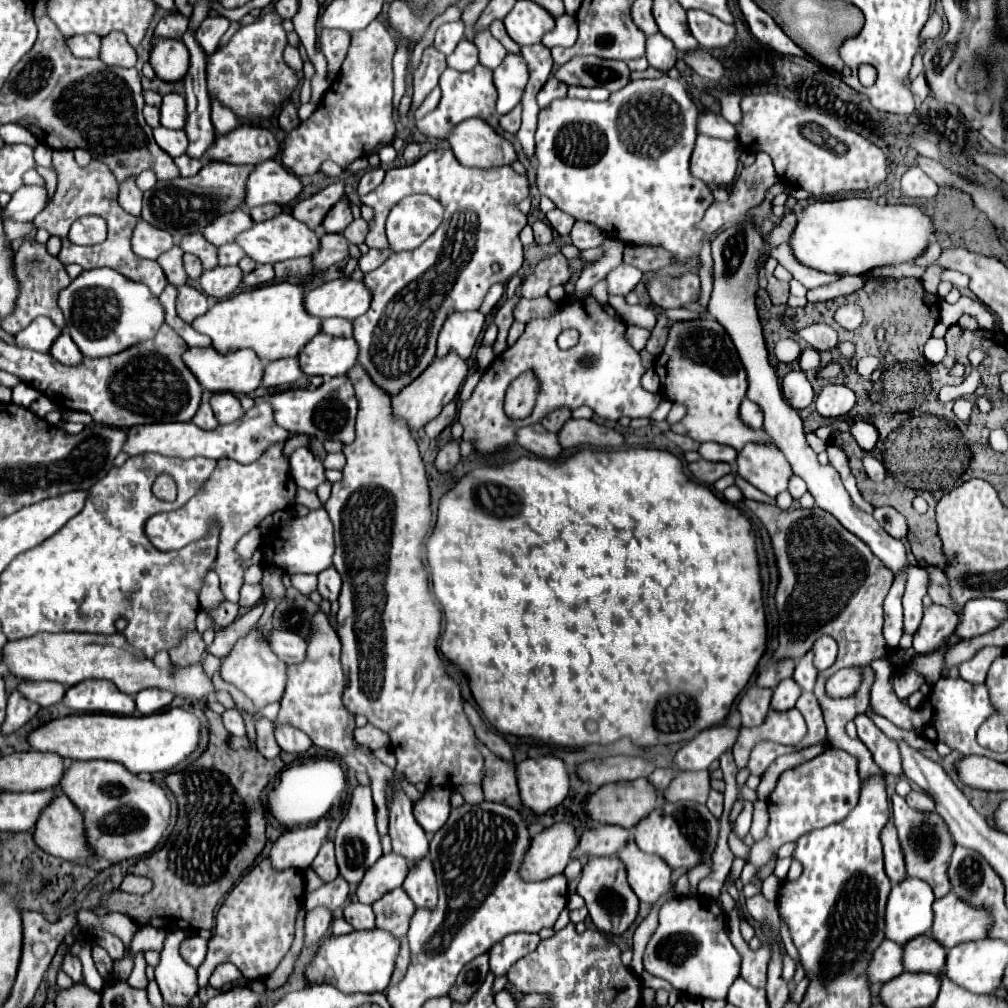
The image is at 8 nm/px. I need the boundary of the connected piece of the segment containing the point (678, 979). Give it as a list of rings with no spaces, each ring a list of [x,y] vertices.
[[[678,896],[668,900],[660,908],[660,924],[654,936],[650,938],[644,952],[644,970],[650,974],[668,980],[674,988],[678,988],[686,996],[694,998],[726,998],[732,982],[740,976],[740,954],[732,946],[726,932],[726,916],[716,900],[706,896]]]

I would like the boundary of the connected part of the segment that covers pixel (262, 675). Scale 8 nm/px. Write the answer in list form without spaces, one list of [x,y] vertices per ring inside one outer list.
[[[264,628],[262,632],[252,630],[248,636],[238,640],[232,652],[228,654],[228,658],[222,660],[222,668],[220,668],[222,680],[234,684],[240,692],[244,692],[254,702],[256,708],[264,708],[270,702],[278,702],[280,696],[284,694],[284,680],[286,680],[284,678],[286,664],[278,660],[278,656],[268,648],[266,630],[268,628]]]

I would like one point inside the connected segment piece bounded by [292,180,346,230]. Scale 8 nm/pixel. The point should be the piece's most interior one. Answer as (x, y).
(311, 211)

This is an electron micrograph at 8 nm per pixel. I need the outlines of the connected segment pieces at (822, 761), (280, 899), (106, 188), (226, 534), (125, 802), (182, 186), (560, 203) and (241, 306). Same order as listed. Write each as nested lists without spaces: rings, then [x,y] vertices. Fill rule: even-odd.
[[[826,748],[820,756],[804,762],[802,766],[782,772],[774,792],[768,796],[768,836],[750,846],[746,862],[760,868],[778,852],[784,842],[794,842],[816,828],[824,828],[828,824],[844,820],[844,816],[848,816],[848,812],[858,804],[858,794],[858,760],[838,748]]]
[[[268,860],[256,864],[230,890],[216,914],[214,936],[208,942],[206,960],[198,968],[198,984],[204,988],[212,970],[222,962],[232,962],[244,978],[262,980],[270,976],[292,946],[294,920],[304,900],[304,874],[296,868],[272,872]]]
[[[54,150],[52,166],[58,174],[58,188],[56,188],[52,200],[48,202],[48,206],[34,218],[34,224],[36,224],[36,228],[48,230],[50,236],[60,236],[62,250],[60,250],[58,258],[62,260],[62,264],[80,264],[84,270],[110,266],[130,280],[144,282],[154,292],[154,296],[160,296],[160,292],[168,284],[166,274],[162,272],[162,268],[156,260],[144,260],[134,254],[130,240],[132,240],[132,230],[140,222],[140,218],[132,216],[120,208],[120,204],[116,200],[118,182],[114,178],[114,174],[110,172],[110,168],[100,160],[92,160],[88,166],[80,168],[74,160],[72,150]],[[90,214],[106,220],[108,238],[102,244],[94,244],[94,246],[76,246],[76,244],[68,242],[68,226],[74,220],[78,220],[80,216],[90,216]]]
[[[284,442],[272,444],[258,460],[252,464],[238,464],[236,460],[218,460],[214,472],[204,482],[200,492],[190,498],[180,510],[156,514],[146,524],[146,534],[150,542],[160,550],[180,550],[188,542],[196,542],[204,538],[210,526],[218,526],[218,560],[216,560],[216,574],[220,576],[220,586],[230,602],[238,602],[240,588],[244,584],[244,568],[242,558],[236,552],[238,540],[254,530],[266,516],[274,514],[276,510],[288,508],[294,504],[296,496],[296,482],[290,478],[288,458],[284,456]]]
[[[108,760],[72,762],[66,770],[60,788],[82,814],[88,848],[94,850],[96,858],[120,862],[156,848],[170,822],[170,800],[158,784],[140,780],[118,762]]]
[[[210,160],[196,176],[158,180],[148,192],[144,192],[142,218],[156,228],[168,230],[174,238],[200,232],[216,216],[244,206],[246,180],[250,172],[252,172],[252,166],[236,166],[236,164],[228,164],[220,160]]]
[[[640,78],[632,80],[622,92],[610,94],[606,102],[560,98],[538,114],[536,128],[536,160],[538,160],[538,190],[548,196],[556,208],[576,220],[592,222],[610,238],[626,244],[662,246],[676,252],[680,258],[700,252],[704,232],[696,228],[708,206],[714,202],[712,190],[702,180],[690,174],[690,154],[696,140],[698,108],[690,100],[684,84],[670,78]]]
[[[288,282],[268,284],[240,292],[232,298],[216,302],[204,316],[192,322],[192,328],[210,336],[212,348],[220,354],[230,354],[250,348],[268,364],[280,358],[298,356],[300,348],[320,332],[320,320],[304,312],[304,288]]]

